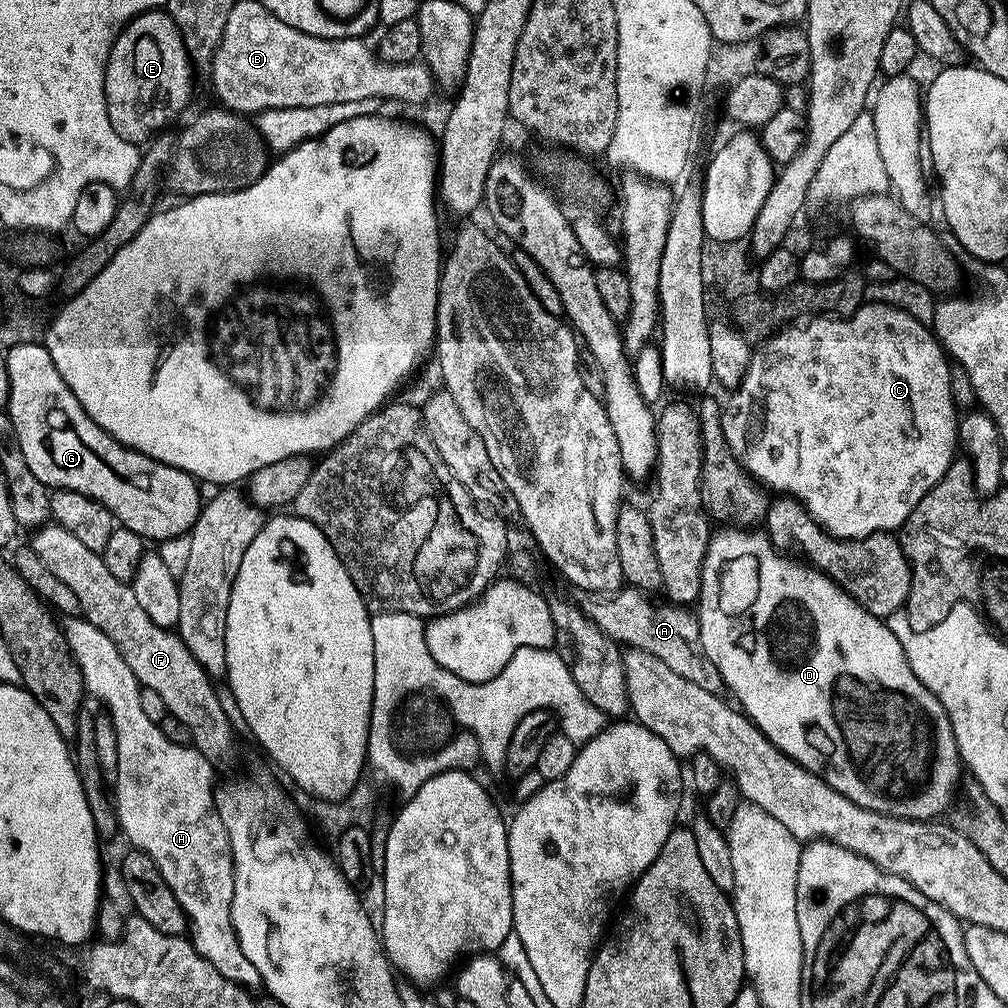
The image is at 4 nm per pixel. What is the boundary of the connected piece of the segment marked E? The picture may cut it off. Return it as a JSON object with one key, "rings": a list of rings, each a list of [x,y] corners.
{"rings":[[[153,10],[135,16],[118,34],[108,55],[108,62],[104,65],[104,93],[110,122],[122,139],[129,140],[130,143],[137,146],[143,145],[145,142],[151,141],[157,134],[163,133],[167,129],[164,127],[187,106],[188,99],[192,96],[194,68],[184,45],[180,24],[175,19],[172,21],[166,13],[160,11]]]}

